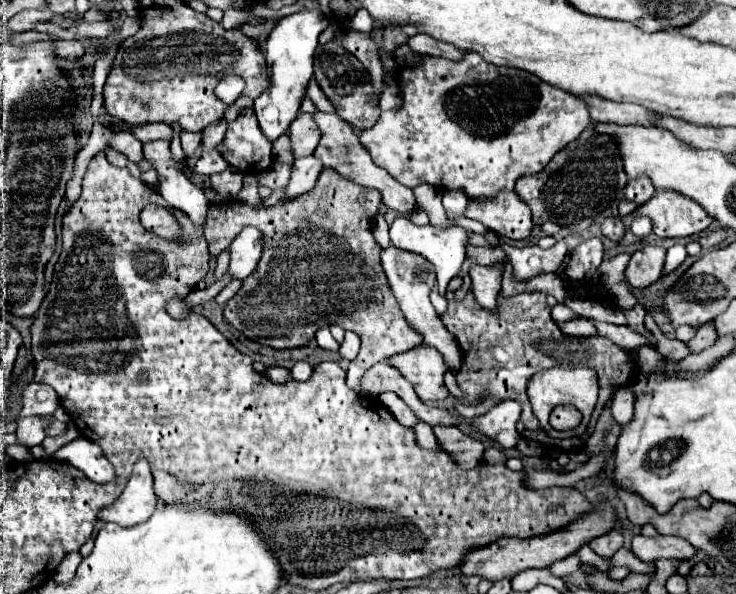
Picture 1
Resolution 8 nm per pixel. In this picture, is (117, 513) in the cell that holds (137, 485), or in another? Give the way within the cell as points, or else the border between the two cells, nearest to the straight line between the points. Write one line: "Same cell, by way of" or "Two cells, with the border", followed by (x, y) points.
Same cell, by way of (131, 501)

